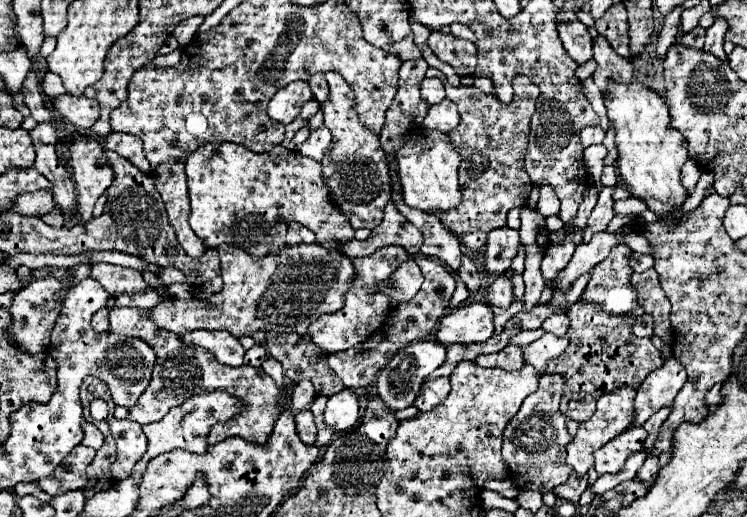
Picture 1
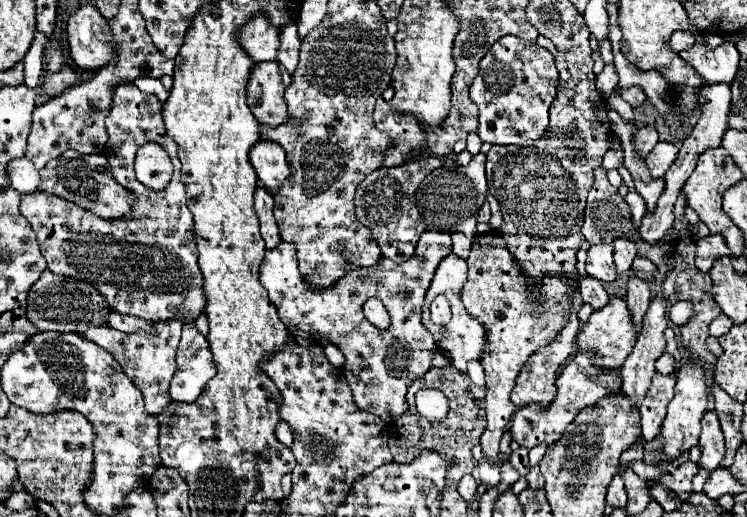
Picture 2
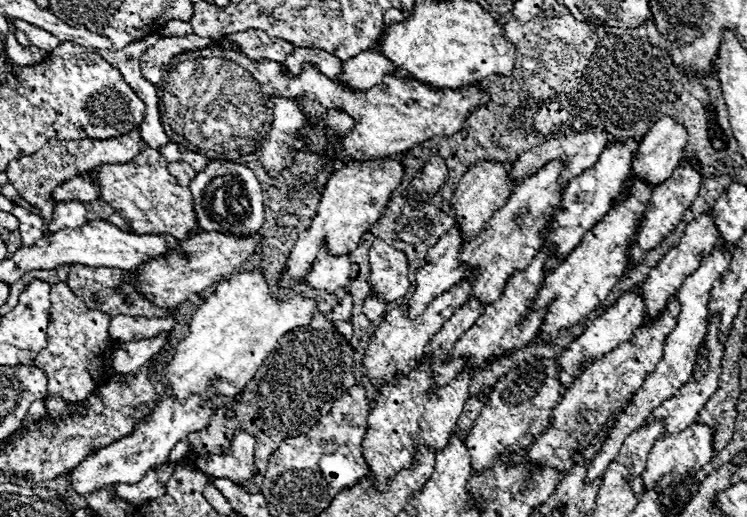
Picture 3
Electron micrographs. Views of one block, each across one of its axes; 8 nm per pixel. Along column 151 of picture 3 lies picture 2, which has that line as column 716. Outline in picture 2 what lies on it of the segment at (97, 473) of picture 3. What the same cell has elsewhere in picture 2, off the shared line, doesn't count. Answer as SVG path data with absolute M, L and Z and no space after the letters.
M714 410L706 412L706 416L702 418L702 434L700 434L700 460L698 460L698 468L714 472L716 468L720 468L720 462L724 458L726 446L724 446L724 436L718 424L718 416Z

